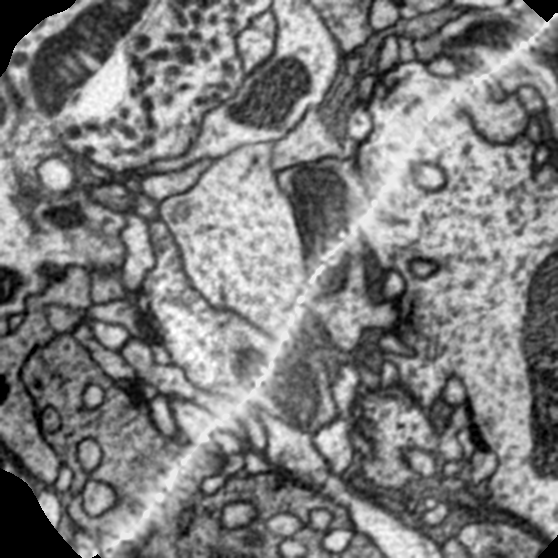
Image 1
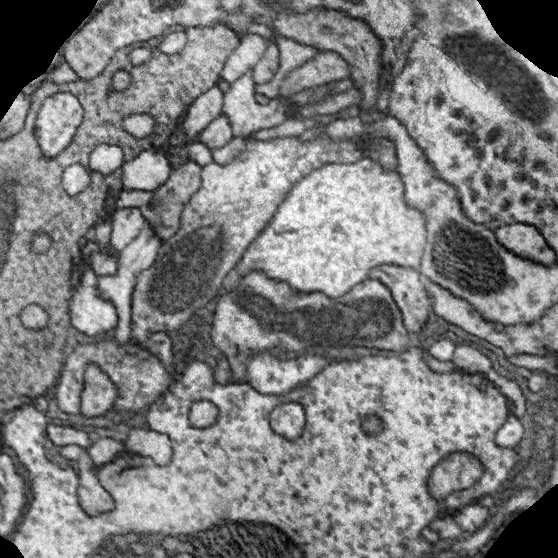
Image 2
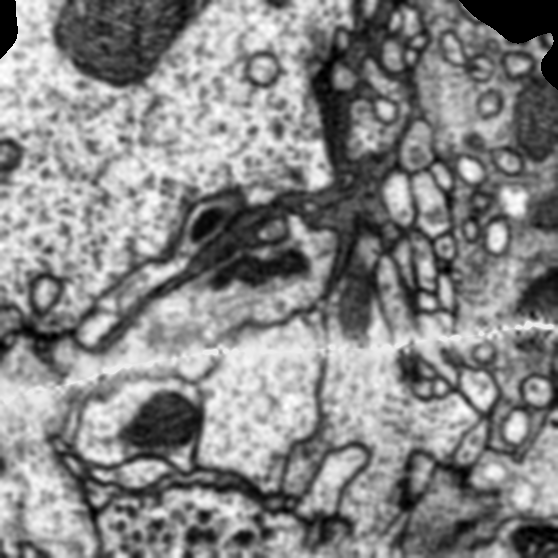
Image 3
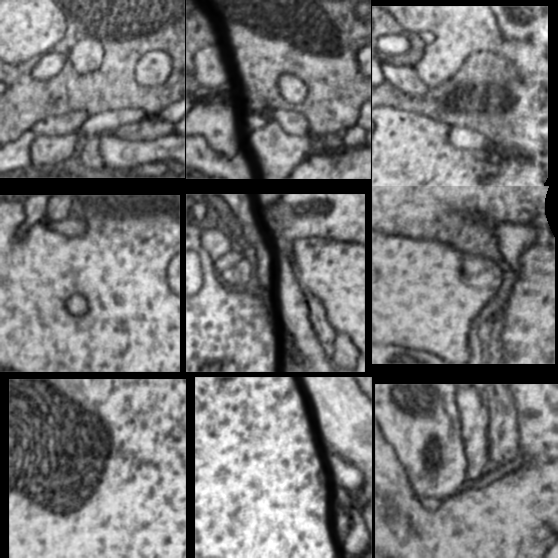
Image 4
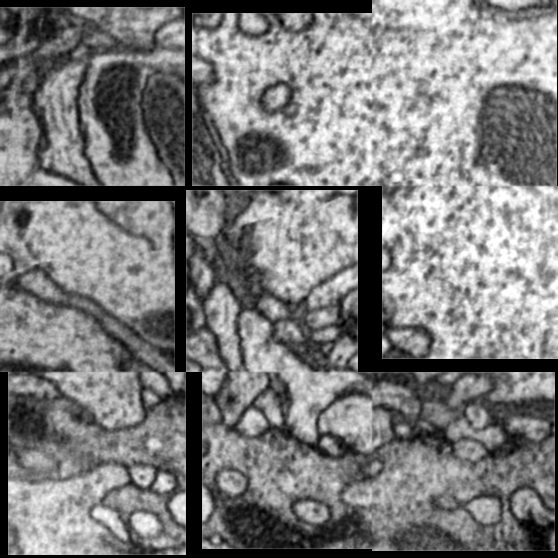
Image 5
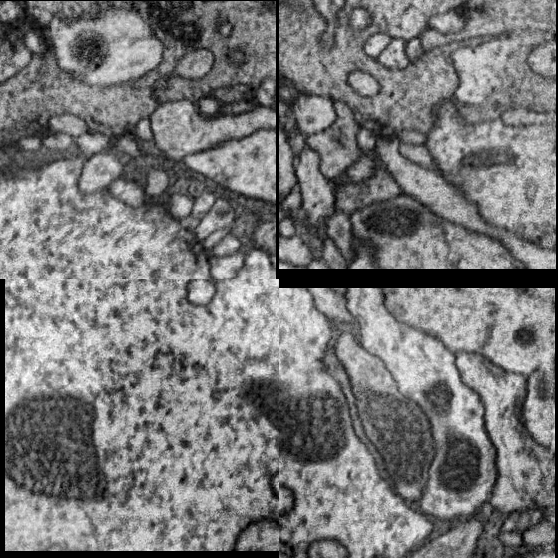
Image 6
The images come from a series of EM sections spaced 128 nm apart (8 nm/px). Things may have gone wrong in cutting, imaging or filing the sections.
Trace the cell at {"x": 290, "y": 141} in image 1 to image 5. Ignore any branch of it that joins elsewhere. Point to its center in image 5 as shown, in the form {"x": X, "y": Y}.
{"x": 221, "y": 308}

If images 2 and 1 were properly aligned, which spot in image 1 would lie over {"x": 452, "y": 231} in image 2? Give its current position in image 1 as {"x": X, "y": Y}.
{"x": 229, "y": 110}

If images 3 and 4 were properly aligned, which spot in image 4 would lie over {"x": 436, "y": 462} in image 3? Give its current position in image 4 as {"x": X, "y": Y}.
{"x": 434, "y": 126}

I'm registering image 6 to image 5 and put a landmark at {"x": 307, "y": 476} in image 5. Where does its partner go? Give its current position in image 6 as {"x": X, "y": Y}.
{"x": 247, "y": 71}

